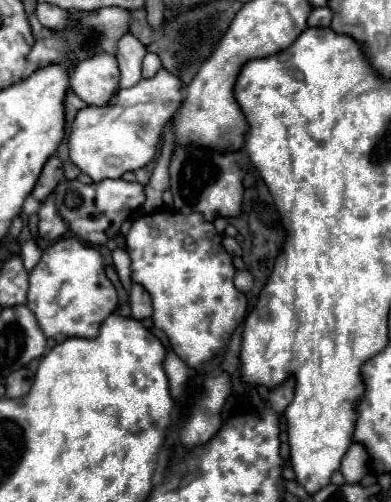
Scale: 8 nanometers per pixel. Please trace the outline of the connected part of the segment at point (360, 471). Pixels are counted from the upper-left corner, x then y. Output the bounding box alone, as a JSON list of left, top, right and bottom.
[341,443,369,485]

